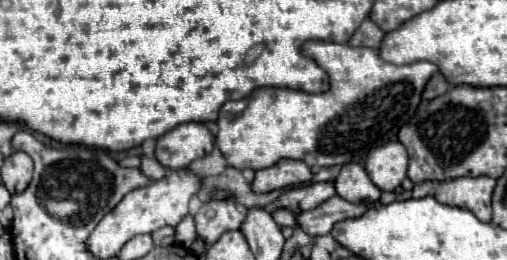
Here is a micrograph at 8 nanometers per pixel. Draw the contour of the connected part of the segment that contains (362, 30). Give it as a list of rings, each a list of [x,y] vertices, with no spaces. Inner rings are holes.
[[[363,20],[363,24],[357,28],[353,38],[349,40],[351,46],[369,46],[369,48],[379,48],[381,40],[385,38],[387,32],[383,32],[373,20]]]

